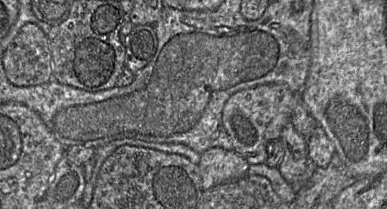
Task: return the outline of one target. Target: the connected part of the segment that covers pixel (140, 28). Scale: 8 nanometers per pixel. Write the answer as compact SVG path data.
M137 25L125 39L125 67L132 73L144 68L154 57L157 37L154 25Z

